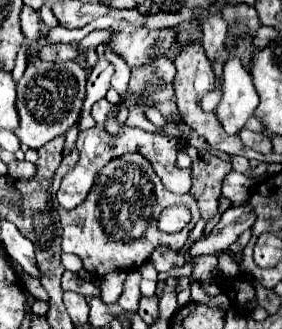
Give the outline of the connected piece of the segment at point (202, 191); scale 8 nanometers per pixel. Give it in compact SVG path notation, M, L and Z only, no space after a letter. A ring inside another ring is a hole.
M205 153L205 161L191 163L193 187L189 193L197 201L203 221L211 221L211 217L219 211L223 179L231 171L233 167L229 161L223 161L211 153Z

